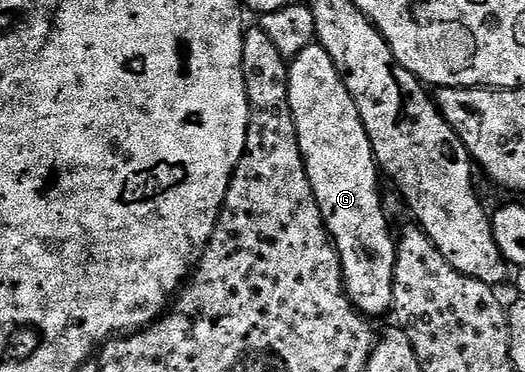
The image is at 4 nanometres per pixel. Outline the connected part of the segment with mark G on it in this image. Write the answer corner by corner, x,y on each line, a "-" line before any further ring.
314,42
306,46
306,50
291,57
288,65
288,97
306,174
310,178
318,210
322,210
324,224
340,256
344,291
352,299
352,305
365,316
375,318
383,312
387,313
391,309
394,294
397,241
394,232
392,236
388,229
388,216
380,205
382,176
378,171
376,156
372,153
366,126
358,114
358,106
354,98
350,98
350,90
346,90
346,82
340,77
340,71
334,66
330,54
326,54
320,43

